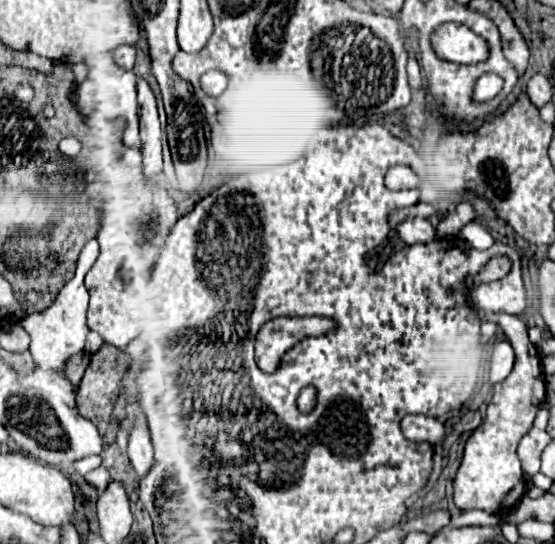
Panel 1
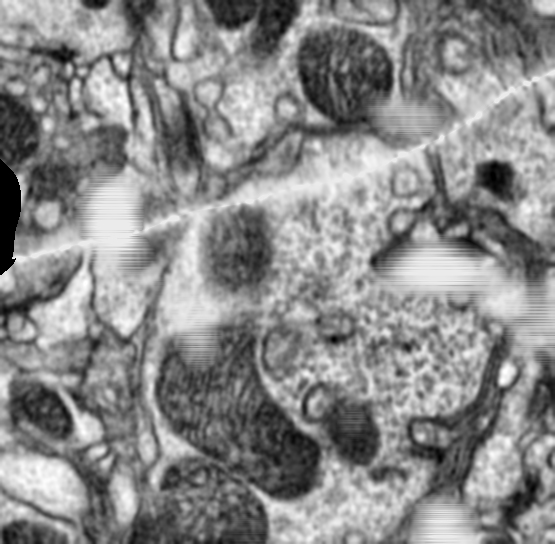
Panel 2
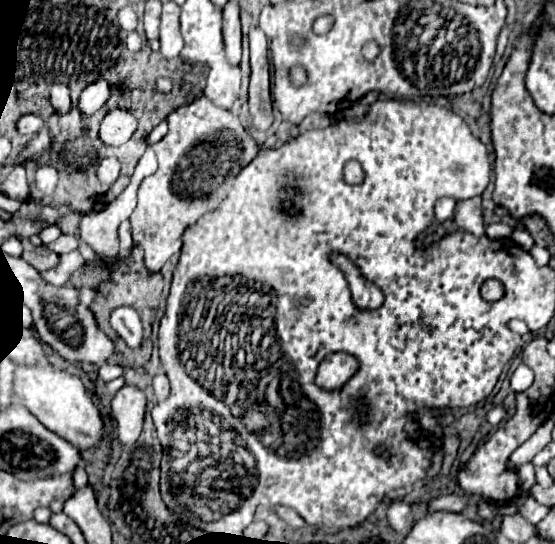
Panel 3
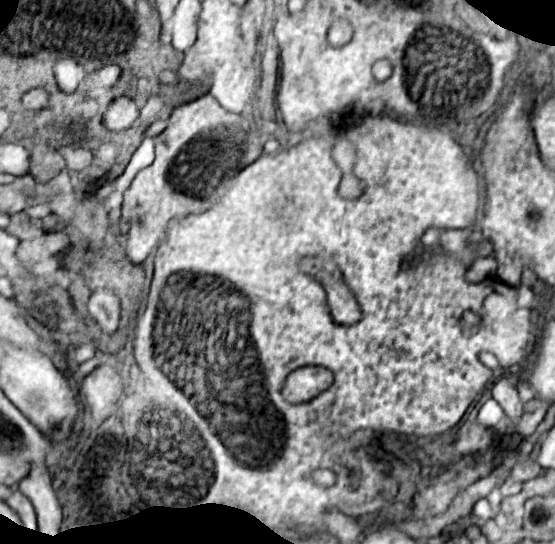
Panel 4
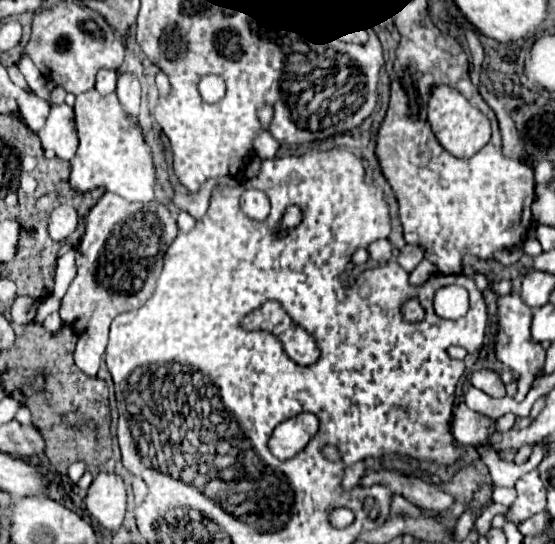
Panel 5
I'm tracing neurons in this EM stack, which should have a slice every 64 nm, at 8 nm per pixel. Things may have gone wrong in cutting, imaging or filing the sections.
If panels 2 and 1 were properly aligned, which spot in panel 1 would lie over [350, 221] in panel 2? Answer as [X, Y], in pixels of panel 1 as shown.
[342, 217]

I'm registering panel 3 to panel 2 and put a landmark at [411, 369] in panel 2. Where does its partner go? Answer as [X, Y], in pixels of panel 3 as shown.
[430, 353]

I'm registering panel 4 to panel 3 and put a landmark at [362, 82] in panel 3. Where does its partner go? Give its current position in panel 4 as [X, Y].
[368, 100]

